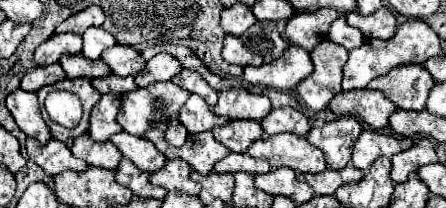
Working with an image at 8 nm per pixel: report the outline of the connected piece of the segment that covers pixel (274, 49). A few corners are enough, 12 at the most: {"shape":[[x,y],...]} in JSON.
{"shape":[[257,21],[225,37],[223,59],[241,67],[269,65],[287,43],[275,23]]}

